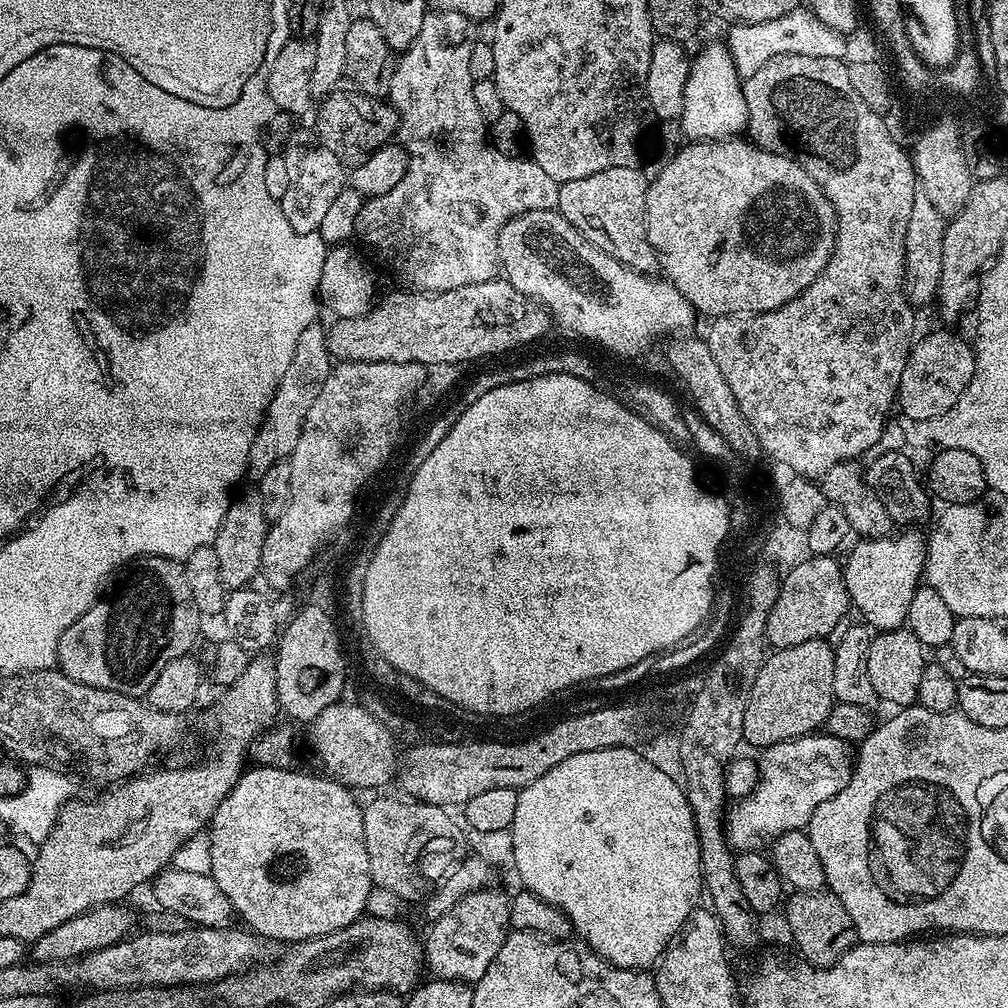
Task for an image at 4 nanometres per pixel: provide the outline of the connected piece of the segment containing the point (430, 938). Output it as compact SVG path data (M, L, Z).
M485 888L471 892L454 903L443 915L437 917L428 936L425 935L425 965L433 971L437 979L458 980L474 984L486 972L486 966L494 960L494 955L502 948L502 942L510 931L509 897Z

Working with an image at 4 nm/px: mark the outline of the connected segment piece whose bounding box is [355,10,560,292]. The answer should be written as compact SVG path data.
M435 10L425 11L422 18L422 30L418 30L418 38L410 42L410 46L396 60L396 69L390 82L390 90L387 99L393 108L396 109L398 121L398 140L403 145L405 154L408 156L408 165L401 181L386 194L367 197L362 206L362 210L356 219L357 237L361 236L378 255L384 259L384 264L401 280L405 289L414 292L441 292L442 290L454 290L458 286L470 286L474 282L486 282L487 280L497 279L500 267L500 251L498 250L498 238L502 226L507 220L522 215L523 212L550 212L556 208L558 202L558 190L560 185L542 166L538 166L536 161L531 158L516 156L501 152L490 139L489 125L482 118L478 106L474 106L474 90L472 75L470 74L470 50L472 44L478 38L476 32L477 25L469 16L463 16L457 12L437 12Z

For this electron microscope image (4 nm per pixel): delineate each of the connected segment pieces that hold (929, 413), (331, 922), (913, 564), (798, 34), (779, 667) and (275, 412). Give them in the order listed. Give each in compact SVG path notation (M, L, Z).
M928 332L913 343L906 370L902 370L902 382L898 393L898 408L905 416L915 420L938 418L938 414L946 414L958 398L962 398L962 390L970 386L970 378L974 378L976 369L976 349L960 336L952 332Z
M249 767L241 775L239 782L230 790L230 794L216 808L216 813L212 816L210 825L210 862L212 870L210 875L214 882L218 882L222 894L230 898L233 913L245 920L251 931L258 936L263 936L265 941L288 940L284 942L295 942L297 940L309 940L315 936L325 936L334 930L342 930L350 926L354 921L361 919L365 915L364 907L368 904L368 895L374 892L372 875L370 874L370 858L366 854L366 842L364 841L364 831L362 830L362 818L364 817L361 805L356 805L356 800L351 791L342 784L337 784L335 780L327 775L311 776L308 772L296 772L292 768L261 768Z
M900 530L877 540L861 539L851 545L848 561L843 561L844 581L851 607L860 611L859 619L876 632L905 627L910 598L921 587L924 558L928 554L926 536L920 530Z
M801 6L790 10L790 14L782 14L782 18L770 18L770 22L754 22L753 24L733 23L726 37L728 53L734 58L734 66L741 78L757 73L770 62L770 58L776 58L782 54L806 54L810 58L834 58L841 59L841 52L845 43L845 37L839 32L830 30L817 16L812 13L811 8Z
M827 639L802 642L798 646L773 651L754 678L754 690L750 690L750 702L746 702L746 718L742 718L743 743L753 744L756 750L774 746L778 742L796 740L799 736L815 733L819 726L827 725L828 715L834 703L834 654L835 647Z
M313 322L306 330L302 330L302 334L298 334L294 358L290 358L290 366L286 366L286 374L282 374L280 385L264 412L254 442L250 442L247 470L249 477L258 478L266 474L272 464L279 464L292 455L294 446L298 446L298 434L302 430L306 410L310 410L314 398L318 398L318 390L322 390L322 382L326 382L333 367L334 358L328 352L327 331L323 327L319 328L319 323Z

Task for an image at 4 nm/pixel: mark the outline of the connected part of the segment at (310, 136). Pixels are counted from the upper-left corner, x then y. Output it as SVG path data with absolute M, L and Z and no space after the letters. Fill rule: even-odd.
M312 130L293 131L288 143L282 149L282 155L289 179L286 182L286 194L278 198L282 214L286 214L286 222L290 222L290 226L294 226L298 234L319 232L326 209L333 204L337 194L342 194L346 186L346 165L338 158L334 158L333 152Z

